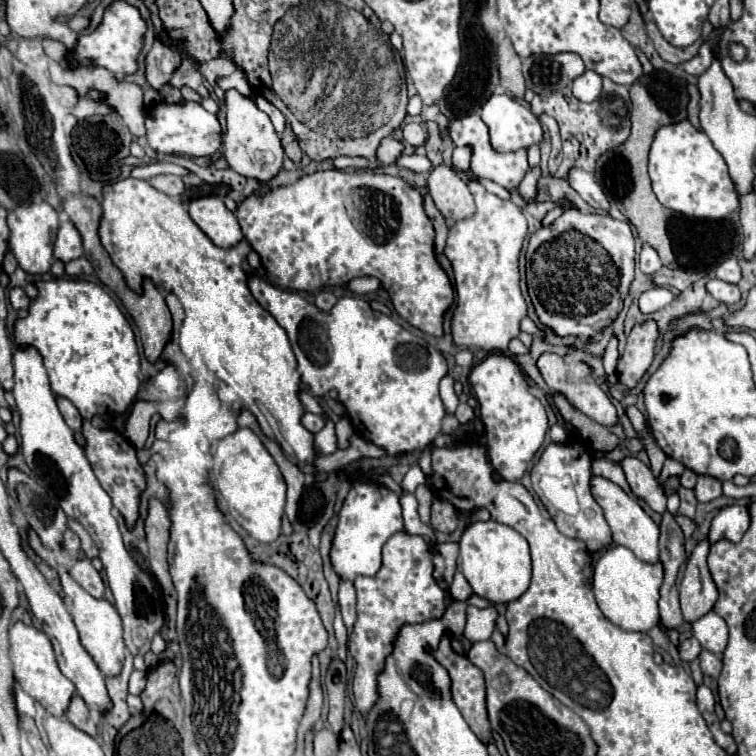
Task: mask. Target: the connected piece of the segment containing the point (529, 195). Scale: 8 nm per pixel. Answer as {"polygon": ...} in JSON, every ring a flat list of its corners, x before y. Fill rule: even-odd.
{"polygon":[[533,168,533,170,527,172,527,176,523,178,523,182,519,184,519,192,521,192,521,196,525,200,533,200,535,198,535,184,539,180,539,174,541,174,541,170]]}

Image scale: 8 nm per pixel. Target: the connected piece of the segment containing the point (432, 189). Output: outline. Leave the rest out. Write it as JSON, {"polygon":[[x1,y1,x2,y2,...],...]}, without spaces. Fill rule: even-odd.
{"polygon":[[445,164,431,170,427,188,431,198,435,200,435,206,445,218,453,220,465,220,473,216,475,202,467,188,467,184]]}

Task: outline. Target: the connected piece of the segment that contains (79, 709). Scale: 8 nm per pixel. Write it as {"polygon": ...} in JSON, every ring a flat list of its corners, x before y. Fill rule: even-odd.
{"polygon":[[75,694,75,696,71,698,69,708,65,710,65,716,67,716,67,720,69,720,73,726,77,726,79,730,83,730,83,732,87,732,87,734,91,734,91,736,97,734,97,724,91,720,89,708,87,708,87,704,81,700,81,696]]}

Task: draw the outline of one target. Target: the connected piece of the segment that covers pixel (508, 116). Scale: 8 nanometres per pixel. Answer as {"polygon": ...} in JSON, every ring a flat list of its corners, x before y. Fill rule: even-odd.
{"polygon":[[493,94,485,102,481,118,489,128,491,146,497,152,529,150,533,144,543,142,541,122,527,106,507,94]]}

